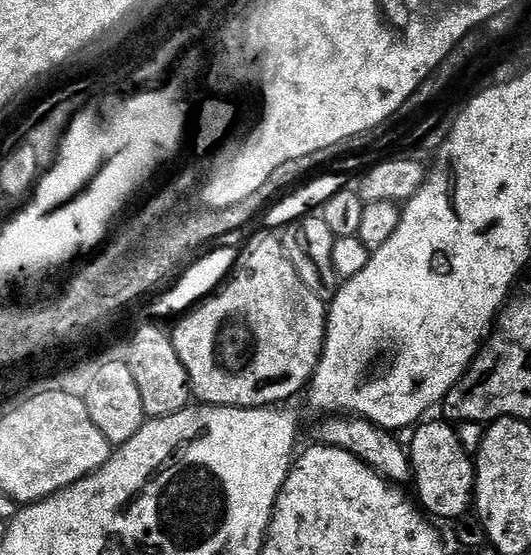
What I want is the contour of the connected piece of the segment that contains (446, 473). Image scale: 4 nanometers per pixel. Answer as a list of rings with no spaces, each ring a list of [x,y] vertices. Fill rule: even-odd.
[[[446,420],[427,421],[420,421],[414,427],[415,435],[411,442],[409,441],[413,487],[415,486],[419,493],[417,502],[432,519],[454,520],[472,509],[475,496],[475,464],[472,455],[467,454],[465,448],[461,448],[458,429],[452,423]]]

